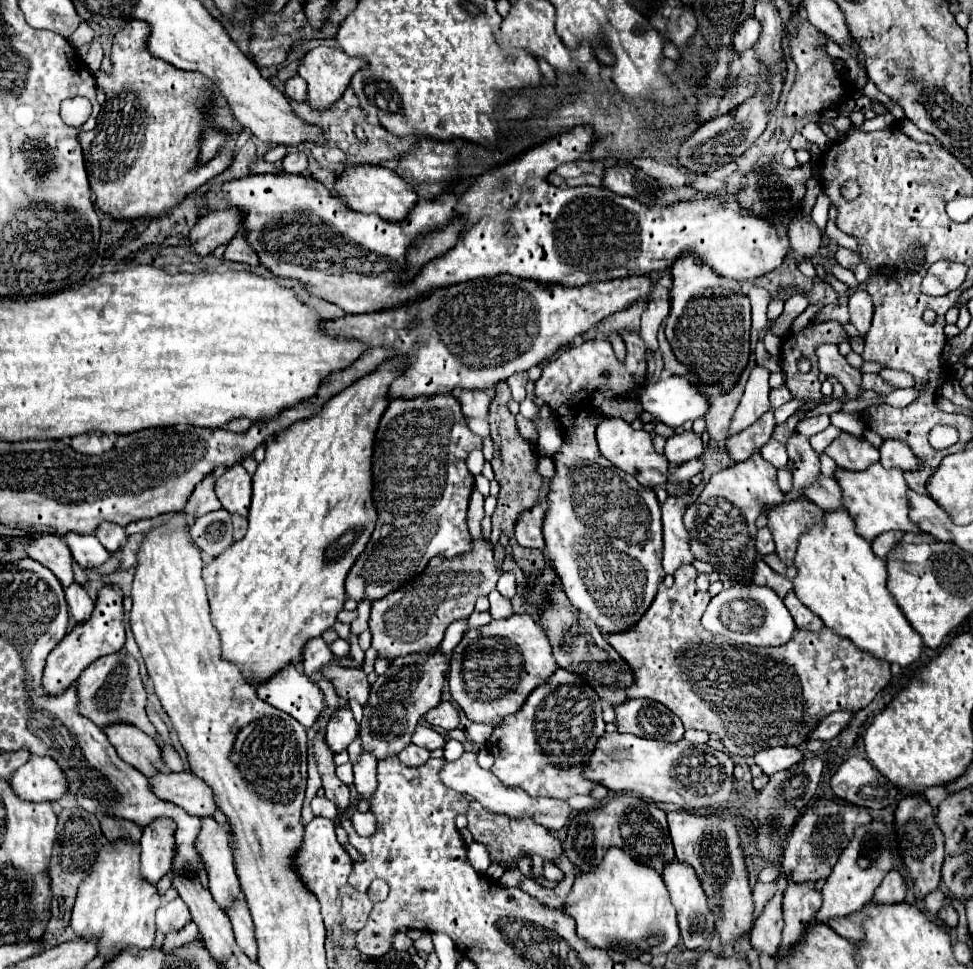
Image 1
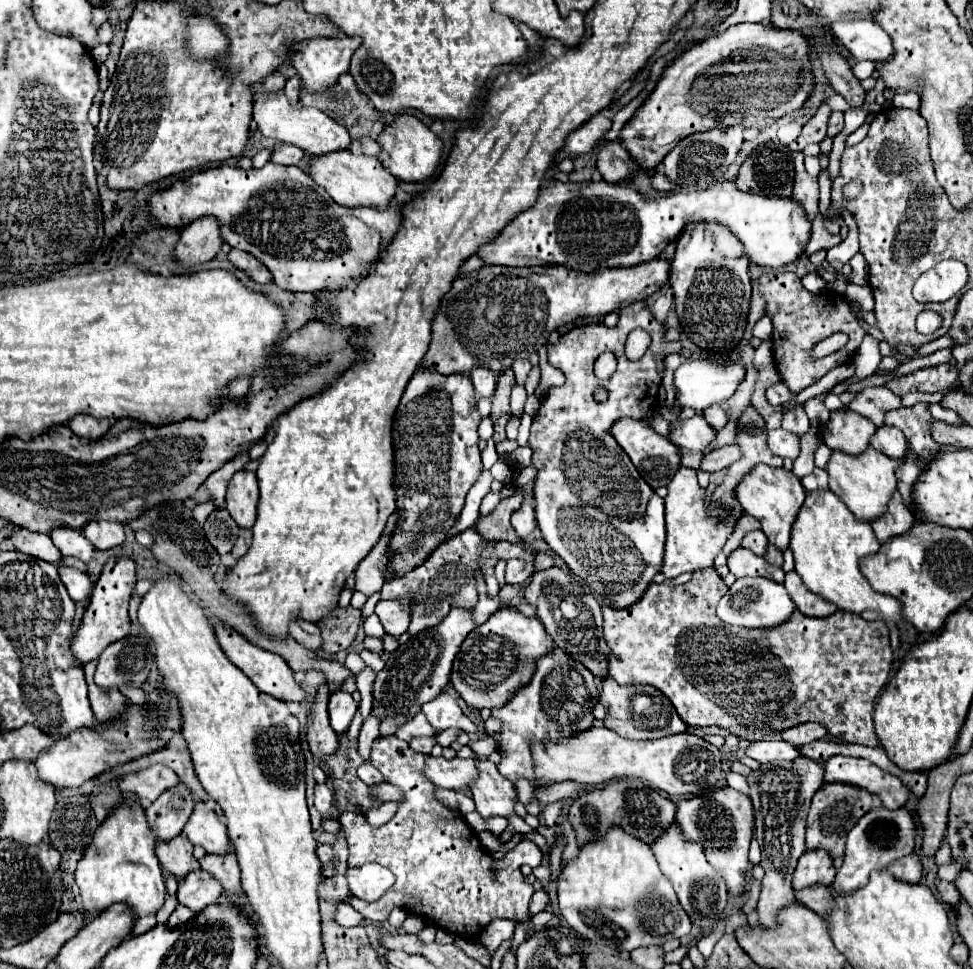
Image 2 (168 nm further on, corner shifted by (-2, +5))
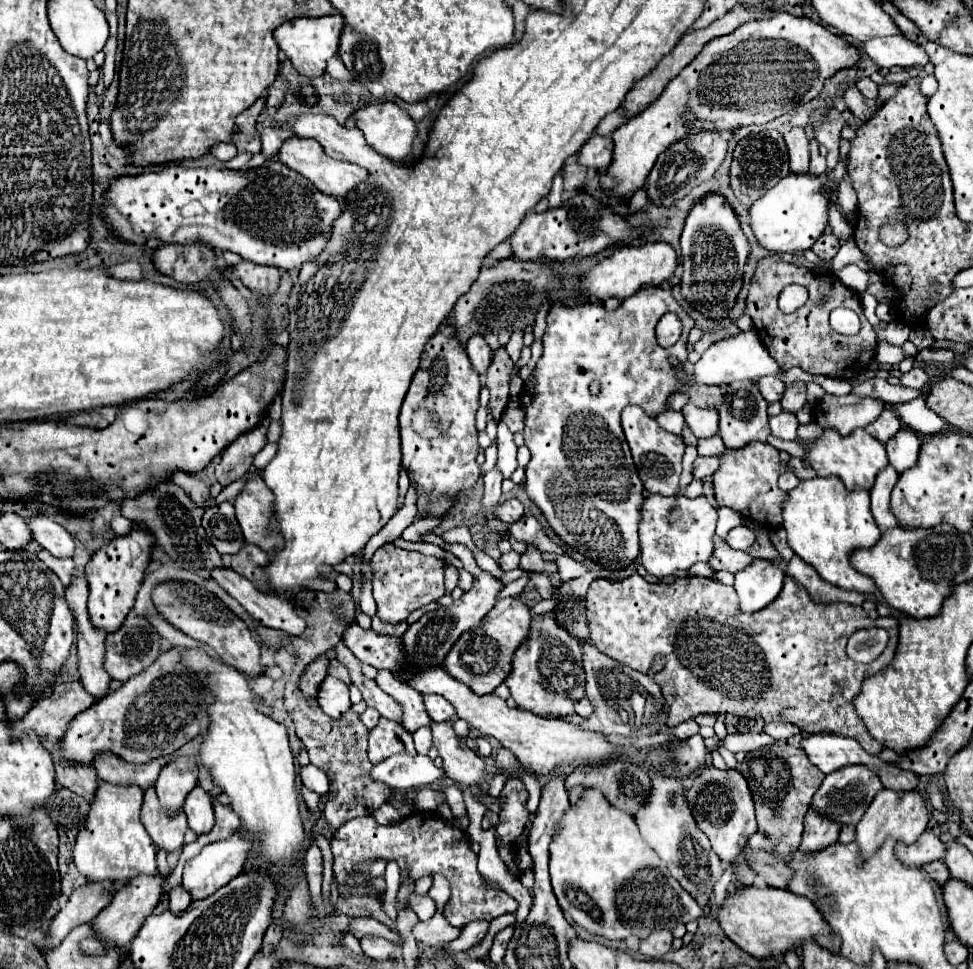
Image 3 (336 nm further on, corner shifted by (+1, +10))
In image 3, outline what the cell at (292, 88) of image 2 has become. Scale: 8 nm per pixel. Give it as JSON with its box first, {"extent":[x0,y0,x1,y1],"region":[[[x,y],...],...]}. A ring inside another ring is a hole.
{"extent":[265,77,285,107],"region":[[[277,77],[277,81],[273,85],[269,85],[269,89],[267,89],[265,107],[279,107],[283,101],[283,91],[285,91],[285,81],[283,81],[283,77]]]}

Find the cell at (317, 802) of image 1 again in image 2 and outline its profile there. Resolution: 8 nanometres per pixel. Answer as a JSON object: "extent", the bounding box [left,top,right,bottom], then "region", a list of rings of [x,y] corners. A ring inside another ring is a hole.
{"extent":[314,784,334,814],"region":[[[316,784],[316,794],[314,794],[314,806],[320,814],[326,814],[332,804],[334,804],[334,794],[332,794],[332,788],[328,784]]]}

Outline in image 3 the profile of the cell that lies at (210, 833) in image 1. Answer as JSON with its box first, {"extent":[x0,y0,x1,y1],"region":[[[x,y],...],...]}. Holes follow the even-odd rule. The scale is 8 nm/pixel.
{"extent":[183,785,215,833],"region":[[[197,785],[185,799],[183,803],[183,811],[187,813],[187,821],[189,827],[197,833],[209,833],[213,823],[215,823],[215,815],[213,815],[213,805],[211,805],[211,797],[207,795],[207,791]]]}

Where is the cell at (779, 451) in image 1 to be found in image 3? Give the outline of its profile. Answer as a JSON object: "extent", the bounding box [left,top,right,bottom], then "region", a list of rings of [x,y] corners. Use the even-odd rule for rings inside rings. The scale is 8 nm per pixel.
{"extent":[769,411,799,439],"region":[[[781,411],[779,415],[769,417],[769,425],[771,425],[771,433],[775,437],[781,437],[781,439],[795,439],[797,437],[799,423],[797,423],[795,413]]]}

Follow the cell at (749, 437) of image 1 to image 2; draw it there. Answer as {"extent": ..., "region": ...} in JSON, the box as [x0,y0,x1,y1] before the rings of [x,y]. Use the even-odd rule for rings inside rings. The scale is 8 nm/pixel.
{"extent":[700,444,740,472],"region":[[[730,444],[730,446],[722,446],[718,450],[712,450],[706,458],[702,458],[700,468],[706,472],[716,472],[722,468],[728,468],[732,462],[736,462],[740,458],[740,446],[738,444]]]}

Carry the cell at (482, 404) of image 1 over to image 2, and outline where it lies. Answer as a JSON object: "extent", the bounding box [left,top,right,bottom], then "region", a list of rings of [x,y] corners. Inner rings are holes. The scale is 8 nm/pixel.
{"extent":[470,370,496,398],"region":[[[472,370],[470,380],[476,390],[476,398],[490,398],[496,390],[496,374],[490,370]]]}

